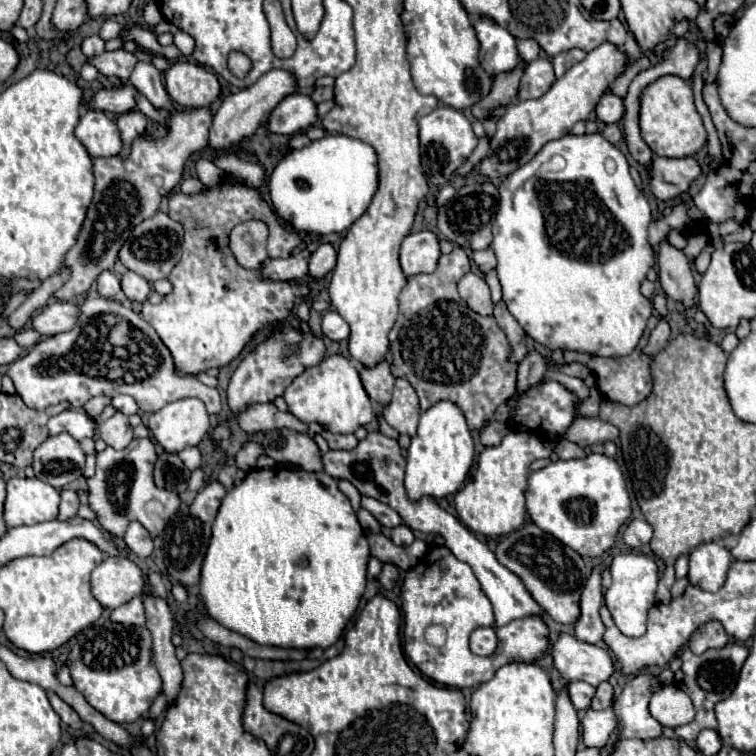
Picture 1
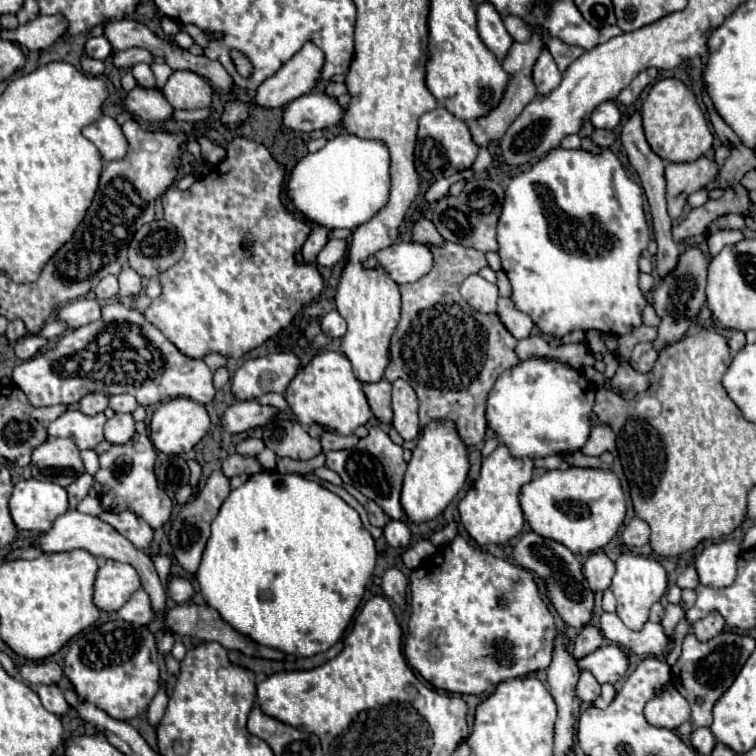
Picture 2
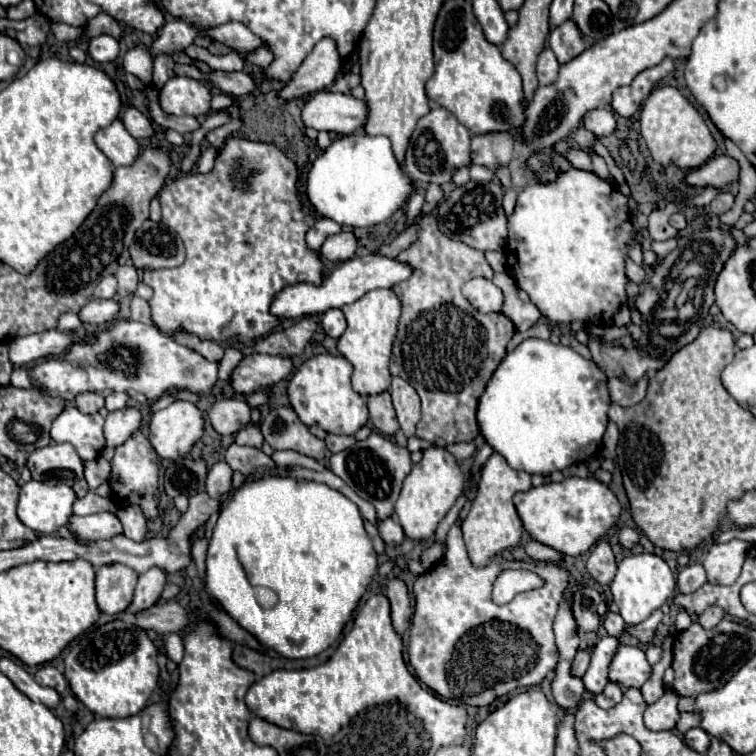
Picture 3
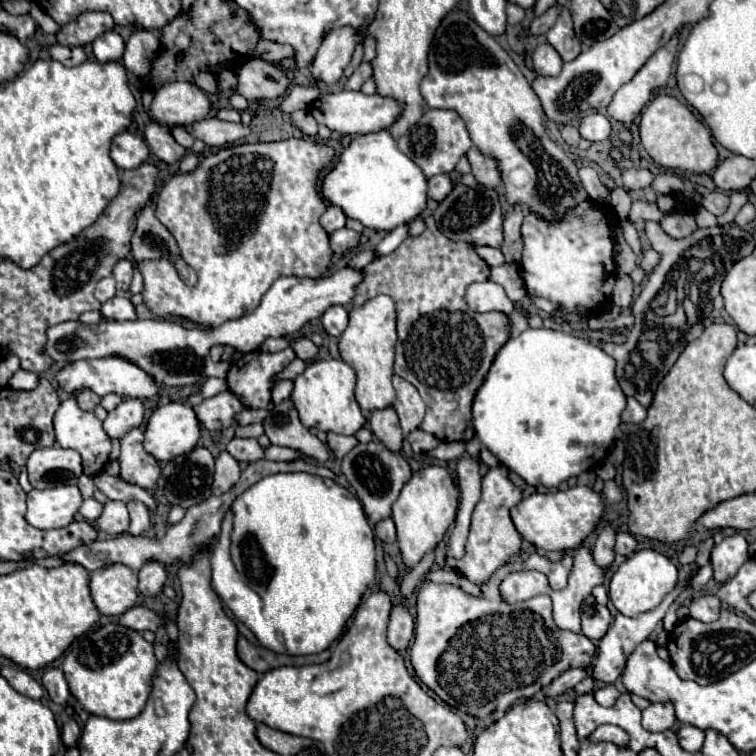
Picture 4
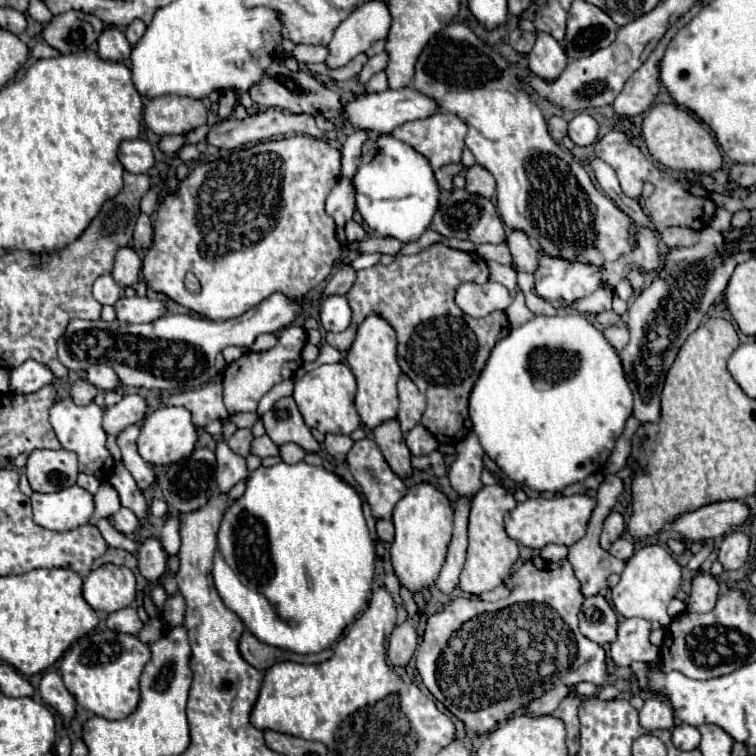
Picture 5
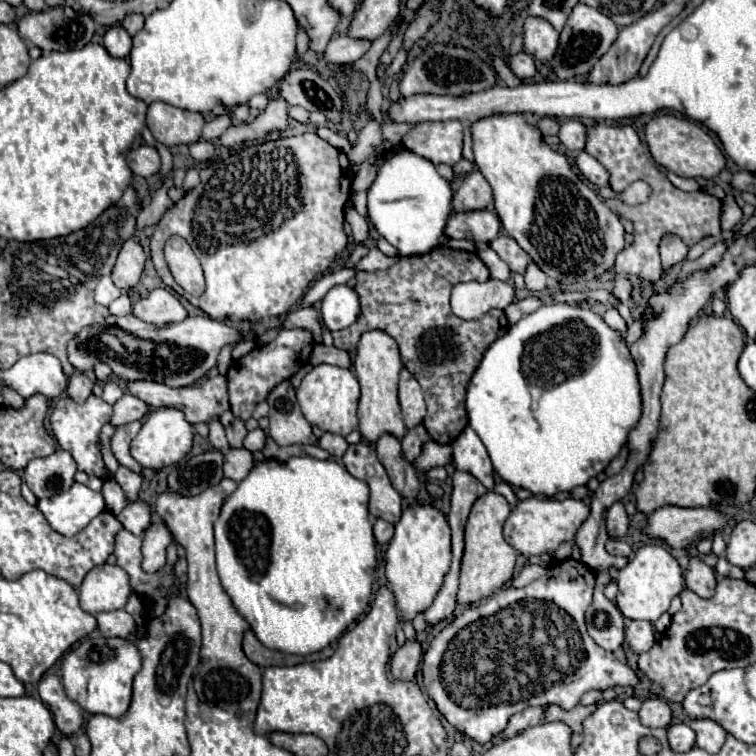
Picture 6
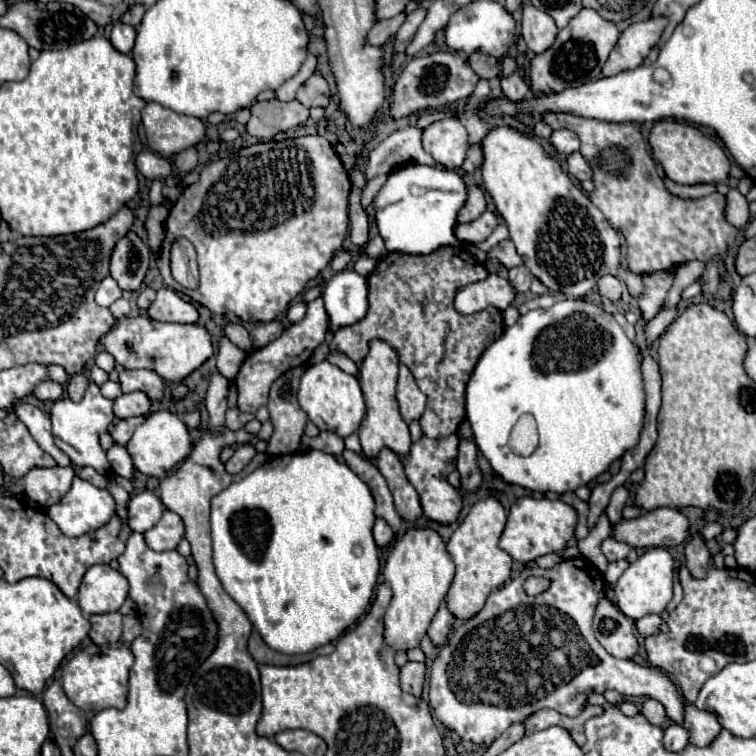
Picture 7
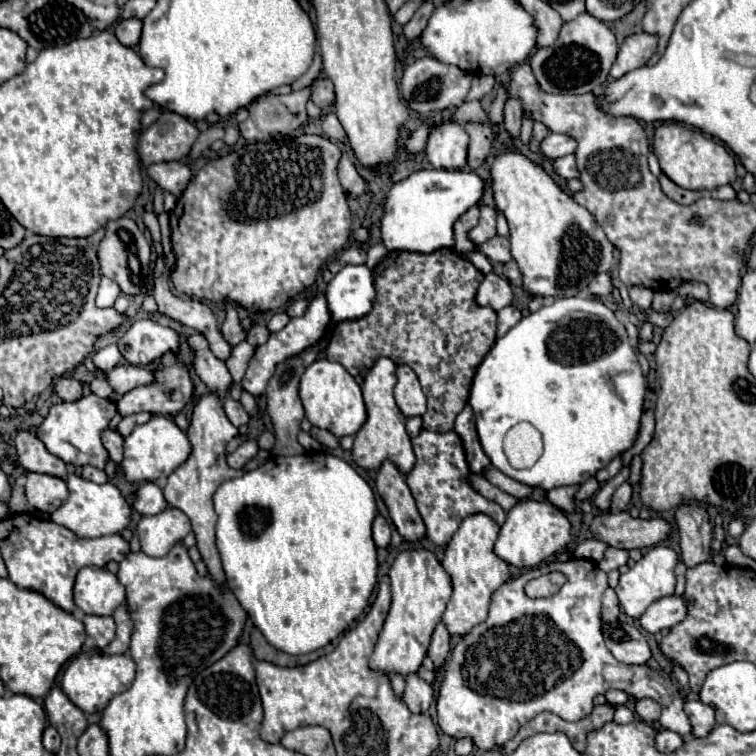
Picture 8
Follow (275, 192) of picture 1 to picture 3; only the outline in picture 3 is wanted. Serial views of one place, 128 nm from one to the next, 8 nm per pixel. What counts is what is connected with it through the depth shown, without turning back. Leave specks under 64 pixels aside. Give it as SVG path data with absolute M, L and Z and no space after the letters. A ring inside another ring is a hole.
M364 132L342 136L334 140L308 170L308 200L314 212L342 226L370 228L382 224L402 208L410 192L410 178L398 166L386 136L368 136Z

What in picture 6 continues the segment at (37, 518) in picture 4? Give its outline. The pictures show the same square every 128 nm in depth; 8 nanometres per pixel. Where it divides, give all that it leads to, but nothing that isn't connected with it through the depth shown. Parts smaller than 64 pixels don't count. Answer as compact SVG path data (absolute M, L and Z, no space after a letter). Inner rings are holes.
M74 482L70 490L60 492L52 498L38 500L36 506L44 514L52 530L64 536L74 536L104 510L104 498L100 492Z

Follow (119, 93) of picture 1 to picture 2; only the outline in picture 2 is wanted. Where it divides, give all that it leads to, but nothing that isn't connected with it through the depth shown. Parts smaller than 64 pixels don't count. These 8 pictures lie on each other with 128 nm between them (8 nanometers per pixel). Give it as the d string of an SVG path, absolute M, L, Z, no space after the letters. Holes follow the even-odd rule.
M136 86L126 94L126 98L122 98L120 106L122 110L148 122L168 120L172 114L172 106L164 100L164 94L158 88L146 90L142 86Z

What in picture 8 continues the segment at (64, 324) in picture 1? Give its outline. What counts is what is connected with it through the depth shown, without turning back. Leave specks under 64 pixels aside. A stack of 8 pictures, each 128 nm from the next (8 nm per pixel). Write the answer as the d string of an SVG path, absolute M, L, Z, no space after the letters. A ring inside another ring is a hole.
M162 276L154 282L154 298L158 302L158 312L162 316L168 316L172 320L178 320L184 326L196 328L202 332L212 348L212 354L220 360L228 360L232 354L232 346L224 338L224 334L218 328L218 318L212 314L212 310L200 302L200 300L182 300L168 288L168 278Z

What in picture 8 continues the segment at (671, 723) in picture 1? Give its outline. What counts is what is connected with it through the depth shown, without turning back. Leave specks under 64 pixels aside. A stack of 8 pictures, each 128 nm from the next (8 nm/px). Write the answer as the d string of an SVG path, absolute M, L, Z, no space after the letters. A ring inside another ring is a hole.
M642 698L636 702L636 714L644 720L644 722L656 722L660 718L660 704L650 700L650 698Z

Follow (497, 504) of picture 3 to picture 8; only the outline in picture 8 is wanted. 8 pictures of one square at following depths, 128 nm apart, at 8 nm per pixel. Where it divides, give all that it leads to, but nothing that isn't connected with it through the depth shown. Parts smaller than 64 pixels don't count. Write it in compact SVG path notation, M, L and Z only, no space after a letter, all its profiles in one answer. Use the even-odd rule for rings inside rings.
M482 512L470 514L462 520L460 528L446 546L446 556L442 560L442 566L452 578L454 592L442 620L450 634L466 634L476 624L484 622L488 616L488 604L492 592L510 578L508 564L494 554L494 542L498 538L498 532L500 526L488 514Z

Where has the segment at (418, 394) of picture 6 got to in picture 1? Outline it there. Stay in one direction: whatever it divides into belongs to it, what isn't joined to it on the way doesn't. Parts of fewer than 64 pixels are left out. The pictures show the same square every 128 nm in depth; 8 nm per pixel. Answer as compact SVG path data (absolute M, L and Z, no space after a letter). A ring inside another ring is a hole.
M404 378L396 380L392 400L390 400L390 404L384 406L382 414L384 414L386 422L392 428L396 428L400 434L408 434L408 436L416 434L420 406L418 406L416 390L412 388L412 384L408 384L408 380L404 380Z

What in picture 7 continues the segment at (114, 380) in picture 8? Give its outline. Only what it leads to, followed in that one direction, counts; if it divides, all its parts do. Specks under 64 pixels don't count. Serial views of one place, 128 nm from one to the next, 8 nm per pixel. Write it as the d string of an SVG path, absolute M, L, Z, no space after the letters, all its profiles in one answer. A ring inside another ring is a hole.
M122 370L120 386L122 392L144 392L152 402L164 402L168 398L164 380L152 370Z

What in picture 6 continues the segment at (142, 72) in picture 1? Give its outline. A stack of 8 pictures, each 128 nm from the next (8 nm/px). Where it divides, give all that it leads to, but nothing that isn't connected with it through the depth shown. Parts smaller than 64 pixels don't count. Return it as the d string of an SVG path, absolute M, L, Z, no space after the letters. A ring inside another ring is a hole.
M130 14L130 16L126 16L126 18L122 20L122 26L126 28L126 32L128 32L130 36L134 36L134 34L144 26L144 16L140 16L140 14Z

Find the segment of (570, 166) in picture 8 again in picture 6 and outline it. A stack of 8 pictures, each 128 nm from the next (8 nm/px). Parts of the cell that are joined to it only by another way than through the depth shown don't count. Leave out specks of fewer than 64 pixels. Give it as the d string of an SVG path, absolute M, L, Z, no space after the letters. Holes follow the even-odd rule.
M588 152L584 154L578 154L576 158L576 164L580 168L580 172L594 184L594 186L608 186L608 170L594 158L594 156L588 156Z

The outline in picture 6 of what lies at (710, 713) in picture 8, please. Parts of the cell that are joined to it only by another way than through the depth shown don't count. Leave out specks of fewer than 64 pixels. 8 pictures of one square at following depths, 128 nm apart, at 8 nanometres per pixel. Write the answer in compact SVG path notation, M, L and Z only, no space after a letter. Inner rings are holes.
M688 720L688 726L696 732L696 746L716 754L720 752L724 740L726 740L726 730L722 726L718 726L714 720Z

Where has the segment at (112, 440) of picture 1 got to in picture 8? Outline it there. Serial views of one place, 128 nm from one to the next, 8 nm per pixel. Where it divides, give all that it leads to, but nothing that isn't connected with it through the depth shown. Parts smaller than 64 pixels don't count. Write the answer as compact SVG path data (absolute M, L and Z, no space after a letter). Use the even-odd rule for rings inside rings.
M166 354L162 360L162 368L156 370L156 380L148 386L138 386L130 392L126 392L118 402L118 412L120 416L130 416L130 414L138 414L138 412L152 412L152 414L176 414L180 412L192 398L194 392L194 384L192 378L188 374L188 370L178 364L178 358L174 354Z

